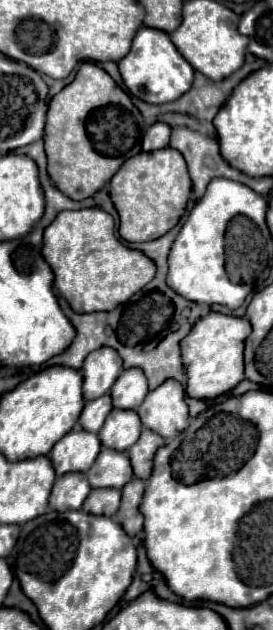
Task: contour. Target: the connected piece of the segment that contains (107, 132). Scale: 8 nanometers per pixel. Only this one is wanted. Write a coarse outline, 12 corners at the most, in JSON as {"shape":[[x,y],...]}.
{"shape":[[95,63],[49,101],[51,183],[93,197],[143,117]]}

